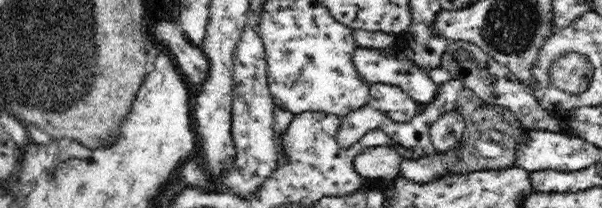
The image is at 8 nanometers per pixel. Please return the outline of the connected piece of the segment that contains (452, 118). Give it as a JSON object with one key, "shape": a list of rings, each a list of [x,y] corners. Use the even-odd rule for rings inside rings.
{"shape":[[[459,110],[443,114],[430,128],[430,139],[436,152],[444,153],[453,148],[464,137],[466,128]]]}

